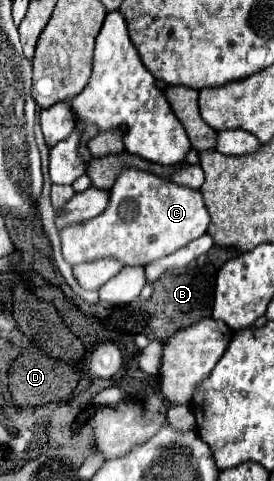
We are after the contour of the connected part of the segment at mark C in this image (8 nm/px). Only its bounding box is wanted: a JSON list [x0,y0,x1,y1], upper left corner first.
[60,168,210,266]

